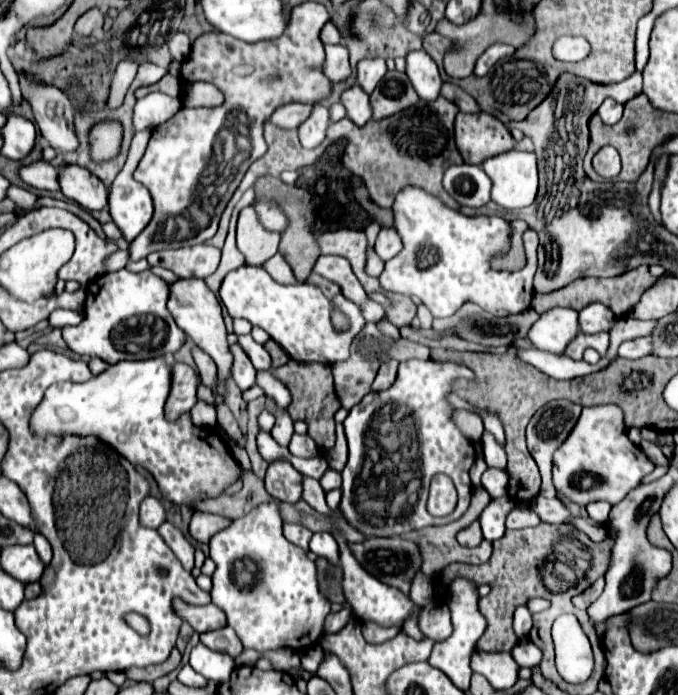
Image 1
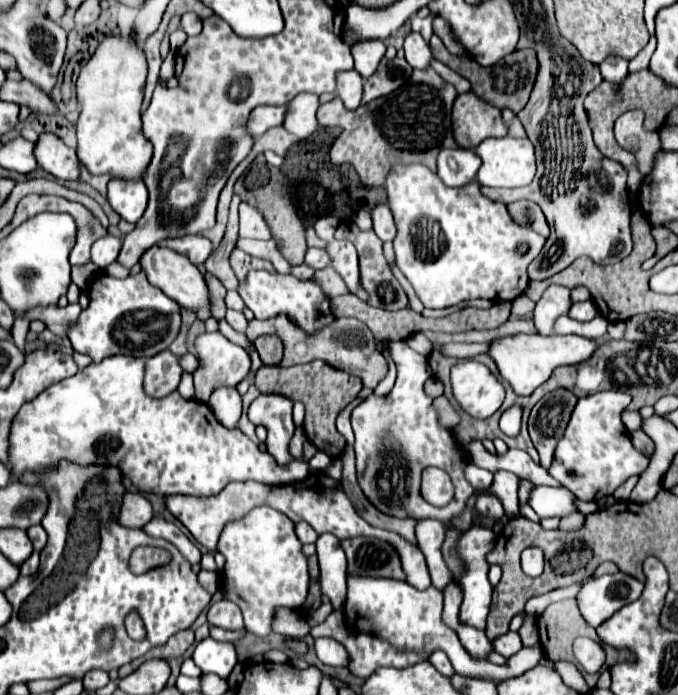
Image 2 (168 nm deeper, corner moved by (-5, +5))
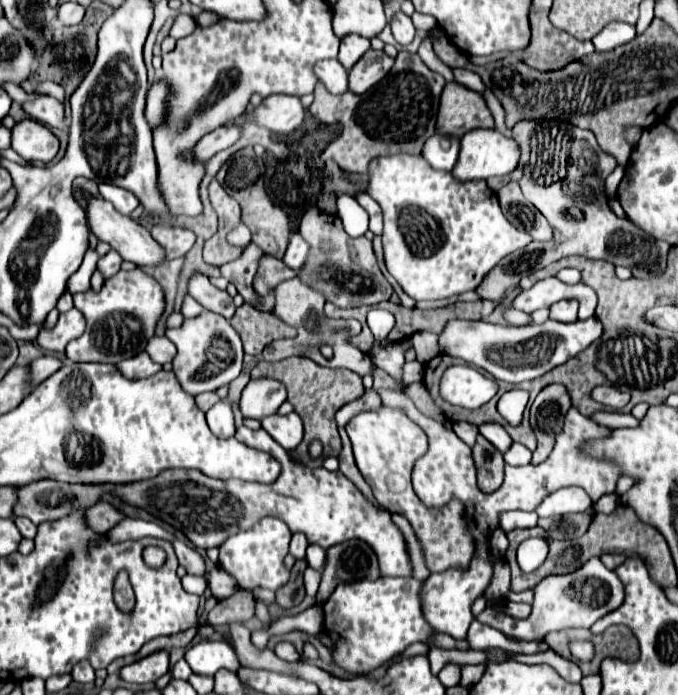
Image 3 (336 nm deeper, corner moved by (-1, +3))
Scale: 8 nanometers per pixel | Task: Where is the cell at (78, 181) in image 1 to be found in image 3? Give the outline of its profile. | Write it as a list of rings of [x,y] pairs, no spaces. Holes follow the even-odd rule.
[[[25,119],[13,127],[13,151],[25,161],[49,163],[59,151],[59,139],[45,125]]]

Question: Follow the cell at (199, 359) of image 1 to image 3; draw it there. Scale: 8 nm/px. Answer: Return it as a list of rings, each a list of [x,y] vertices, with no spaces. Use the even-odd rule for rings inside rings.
[[[221,399],[207,411],[207,423],[217,437],[233,437],[235,421],[233,421],[233,405],[227,399]]]

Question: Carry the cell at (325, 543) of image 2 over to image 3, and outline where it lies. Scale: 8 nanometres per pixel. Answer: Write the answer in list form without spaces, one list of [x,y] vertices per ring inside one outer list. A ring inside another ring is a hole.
[[[309,545],[307,547],[307,563],[311,569],[315,571],[323,571],[325,569],[325,561],[327,561],[327,551],[319,545]]]

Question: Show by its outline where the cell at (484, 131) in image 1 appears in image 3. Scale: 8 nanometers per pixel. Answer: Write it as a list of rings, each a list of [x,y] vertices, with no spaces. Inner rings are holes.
[[[447,83],[441,95],[437,131],[447,137],[461,139],[473,129],[493,129],[493,115],[483,95],[459,85]]]

